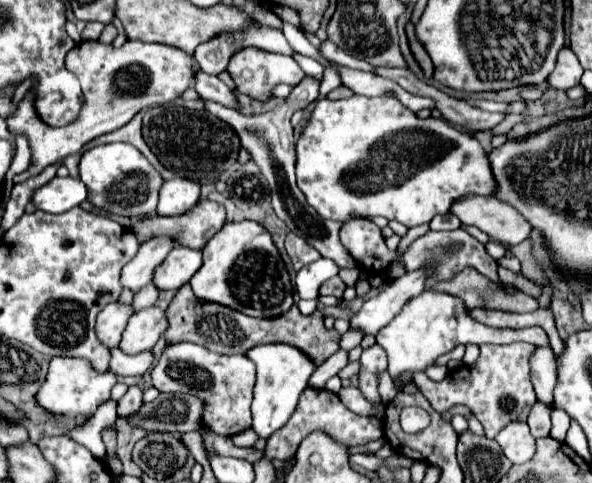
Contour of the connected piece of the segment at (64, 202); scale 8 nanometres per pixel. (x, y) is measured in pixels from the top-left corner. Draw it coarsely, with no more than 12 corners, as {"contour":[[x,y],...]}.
{"contour":[[55,176],[33,194],[37,210],[63,214],[87,198],[79,178]]}

